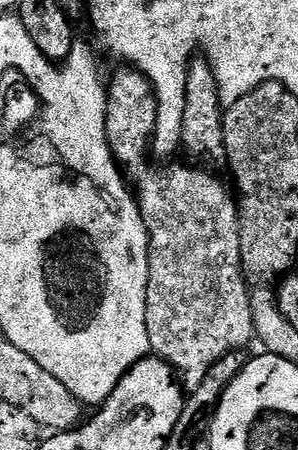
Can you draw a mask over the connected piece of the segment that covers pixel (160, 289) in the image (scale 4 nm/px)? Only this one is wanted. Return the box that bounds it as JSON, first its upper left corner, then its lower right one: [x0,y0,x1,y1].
[106,67,255,391]

